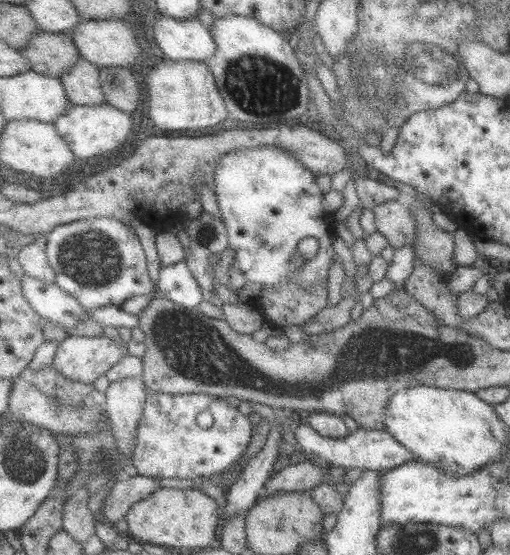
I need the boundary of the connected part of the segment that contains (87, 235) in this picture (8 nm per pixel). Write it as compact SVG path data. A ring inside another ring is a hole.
M96 217L94 220L83 220L62 225L50 234L48 242L46 243L51 264L57 271L58 285L61 285L66 291L68 291L68 293L77 297L83 303L83 306L89 310L100 309L111 305L122 308L122 305L124 305L129 299L134 299L134 297L138 297L139 295L150 295L153 291L157 291L158 282L152 281L152 277L150 277L150 269L148 269L148 255L146 255L146 251L144 251L144 245L142 245L140 237L134 234L134 229L132 229L132 227L128 226L125 222L118 220L116 217Z

